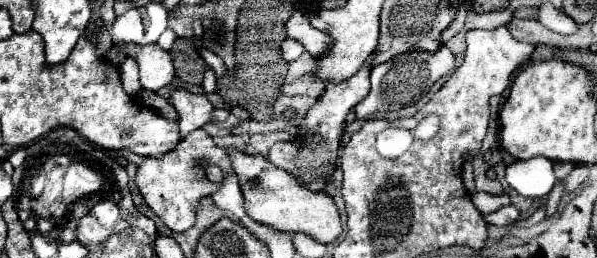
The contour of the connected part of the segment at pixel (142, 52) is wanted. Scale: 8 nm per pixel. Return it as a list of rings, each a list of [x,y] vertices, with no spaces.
[[[119,43],[121,51],[125,51],[129,57],[137,59],[139,63],[139,75],[143,89],[159,91],[167,85],[171,85],[175,67],[171,63],[169,51],[161,49],[157,43],[153,45],[133,45],[133,43]]]

